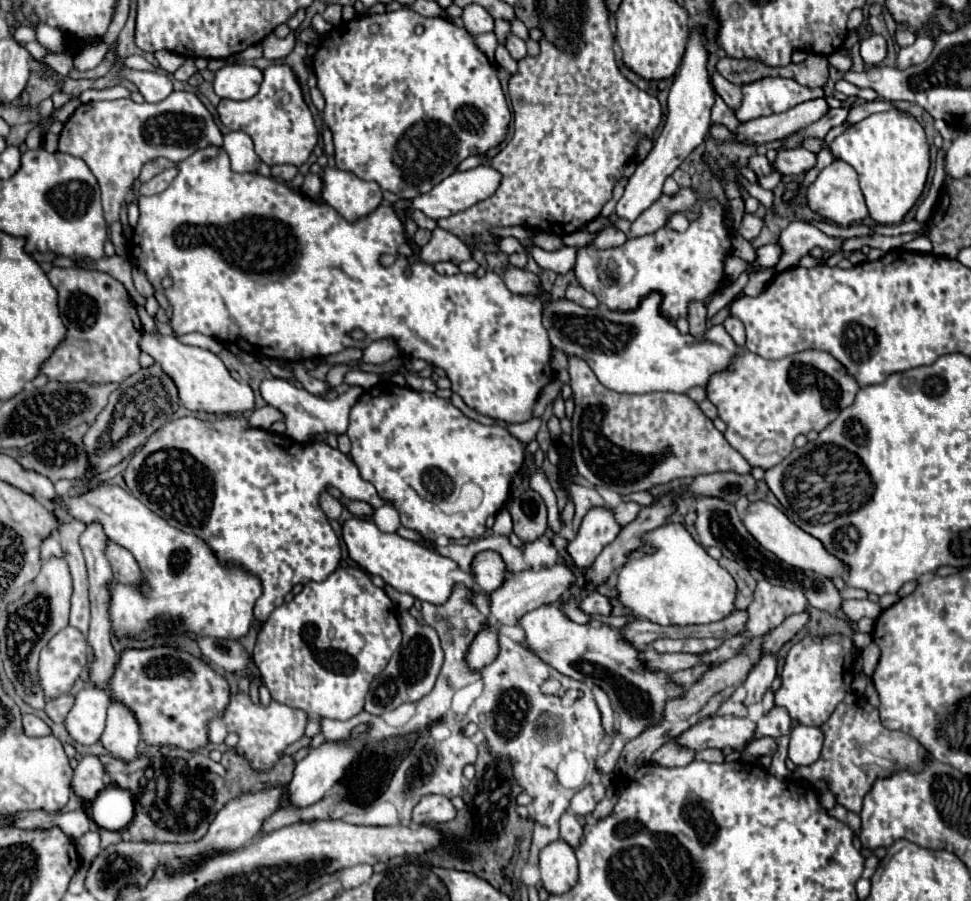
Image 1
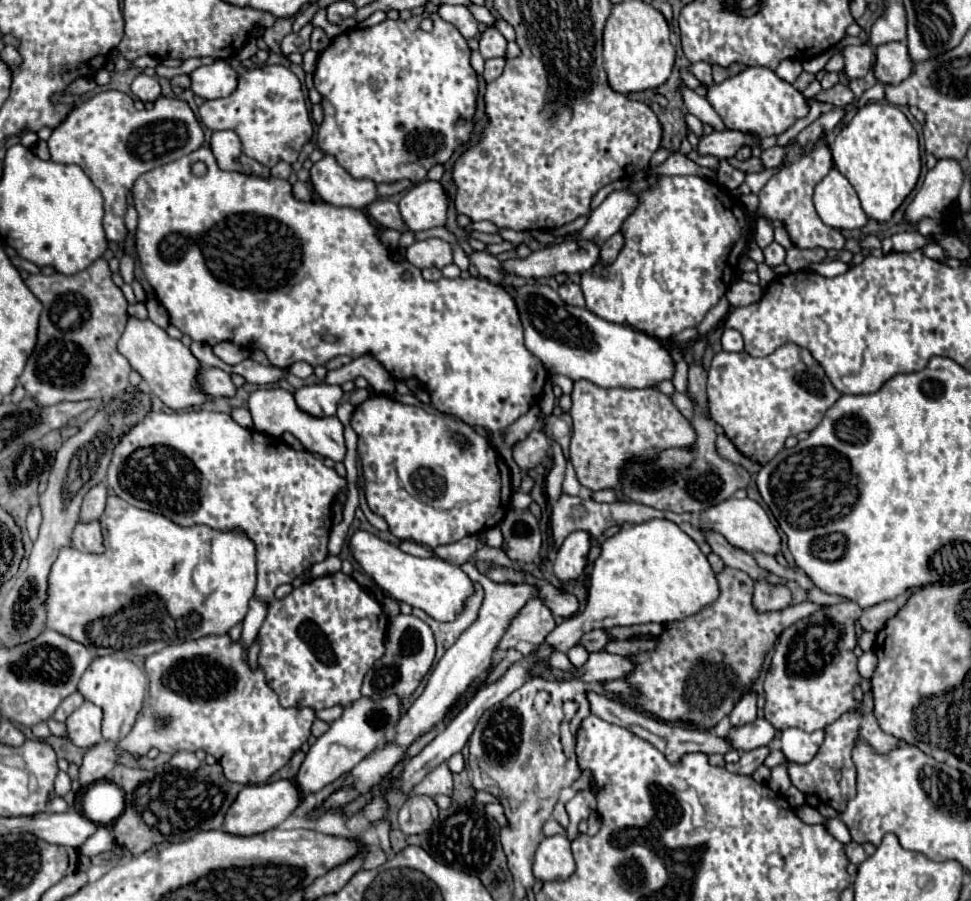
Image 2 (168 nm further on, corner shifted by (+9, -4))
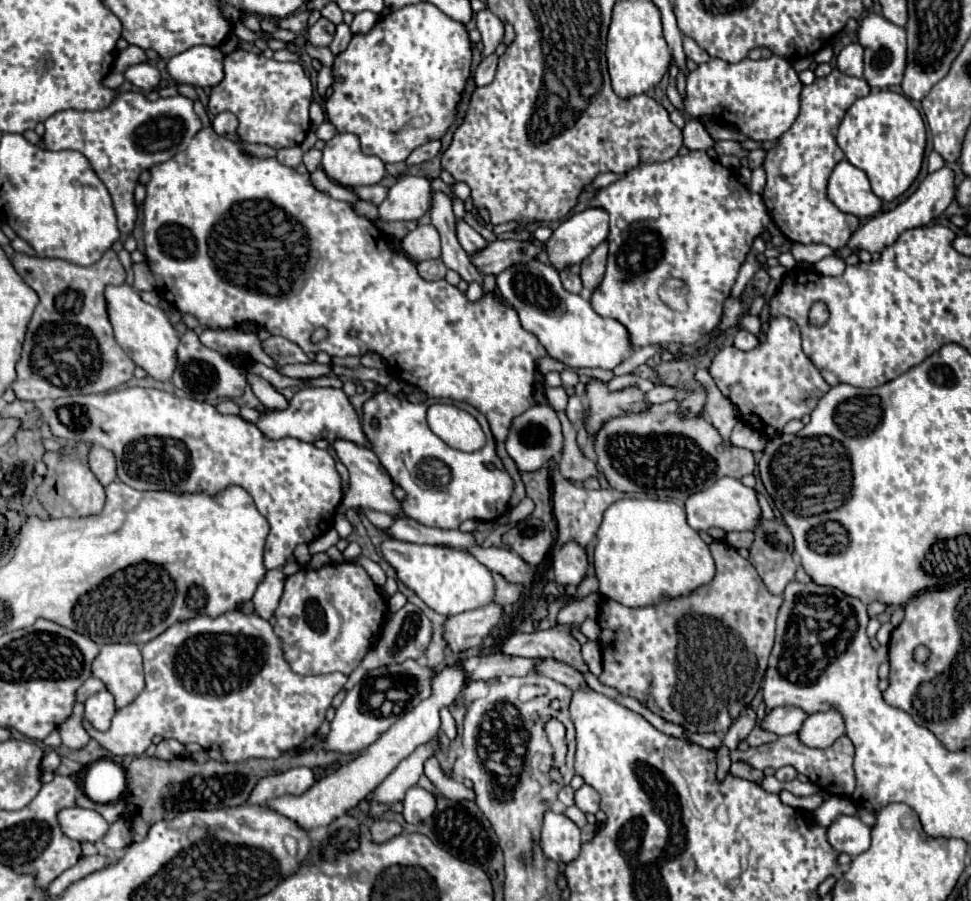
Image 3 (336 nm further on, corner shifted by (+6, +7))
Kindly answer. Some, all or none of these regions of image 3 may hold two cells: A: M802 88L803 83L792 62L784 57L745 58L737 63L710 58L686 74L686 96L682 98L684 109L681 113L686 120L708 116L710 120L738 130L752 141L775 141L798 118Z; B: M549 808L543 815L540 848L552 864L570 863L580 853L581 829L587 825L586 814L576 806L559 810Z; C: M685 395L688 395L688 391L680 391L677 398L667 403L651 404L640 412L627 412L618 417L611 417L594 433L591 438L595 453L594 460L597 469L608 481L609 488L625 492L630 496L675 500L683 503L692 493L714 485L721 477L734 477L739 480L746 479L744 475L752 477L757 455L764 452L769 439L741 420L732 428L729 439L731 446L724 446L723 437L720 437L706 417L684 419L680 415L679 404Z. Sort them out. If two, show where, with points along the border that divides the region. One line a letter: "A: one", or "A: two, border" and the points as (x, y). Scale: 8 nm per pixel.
A: one
B: two, border (562, 810), (571, 820), (580, 829)
C: two, border (731, 446), (747, 448), (756, 455)

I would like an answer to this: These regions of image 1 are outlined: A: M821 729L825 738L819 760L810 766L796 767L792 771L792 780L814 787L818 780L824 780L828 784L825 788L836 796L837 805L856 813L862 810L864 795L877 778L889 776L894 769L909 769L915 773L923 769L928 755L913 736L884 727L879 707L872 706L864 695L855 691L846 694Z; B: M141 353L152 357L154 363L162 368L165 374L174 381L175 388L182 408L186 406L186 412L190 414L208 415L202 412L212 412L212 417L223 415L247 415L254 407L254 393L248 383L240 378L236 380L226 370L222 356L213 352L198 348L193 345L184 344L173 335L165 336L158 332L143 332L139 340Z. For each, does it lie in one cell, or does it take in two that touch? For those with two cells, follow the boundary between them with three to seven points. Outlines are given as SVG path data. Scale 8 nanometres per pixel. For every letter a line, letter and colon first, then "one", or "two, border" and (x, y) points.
A: one
B: one

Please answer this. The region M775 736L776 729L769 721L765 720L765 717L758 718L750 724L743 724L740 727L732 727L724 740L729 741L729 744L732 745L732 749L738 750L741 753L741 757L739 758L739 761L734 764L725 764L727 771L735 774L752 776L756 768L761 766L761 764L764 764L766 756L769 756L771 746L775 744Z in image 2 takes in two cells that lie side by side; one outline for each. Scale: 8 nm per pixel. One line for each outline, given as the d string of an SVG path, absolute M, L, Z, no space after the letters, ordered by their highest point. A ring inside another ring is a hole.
M761 717L750 724L732 727L724 740L729 741L732 749L742 753L754 748L773 746L775 736L776 729L765 717Z
M764 746L748 750L748 752L742 752L738 762L734 764L727 763L725 764L725 768L727 771L735 774L752 776L756 768L764 764L766 756L769 756L770 749L771 746Z

